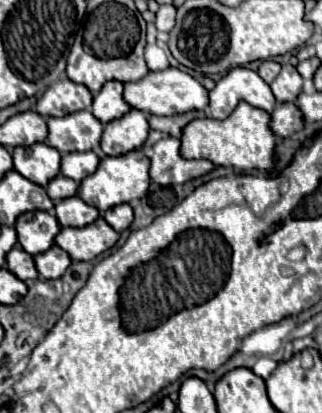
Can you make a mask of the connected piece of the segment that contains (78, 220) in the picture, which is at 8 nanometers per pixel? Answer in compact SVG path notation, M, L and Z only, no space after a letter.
M70 196L70 198L56 202L54 210L56 210L56 218L60 226L74 226L74 228L86 226L100 216L98 208L82 202L82 198L78 196Z

